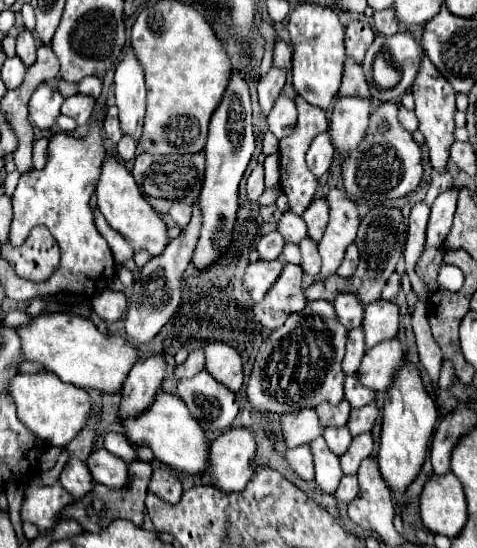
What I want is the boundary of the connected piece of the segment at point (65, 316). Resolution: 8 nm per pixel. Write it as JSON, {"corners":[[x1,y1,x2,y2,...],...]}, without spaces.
{"corners":[[44,313,30,317,30,323,16,327,22,343,22,355,26,361,36,361,44,365,46,371,56,373,62,381,92,387,98,391,118,391,122,389,128,369,138,361,136,345,120,337,102,335,90,319,76,317,70,313]]}

